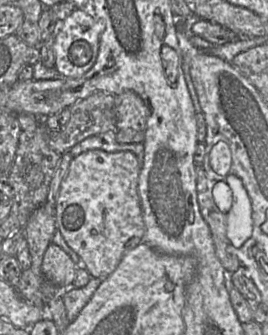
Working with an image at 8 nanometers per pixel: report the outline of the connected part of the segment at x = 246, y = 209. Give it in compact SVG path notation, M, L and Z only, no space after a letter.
M229 175L226 184L230 187L233 198L232 207L226 214L226 235L231 244L239 249L252 235L252 205L241 179Z

